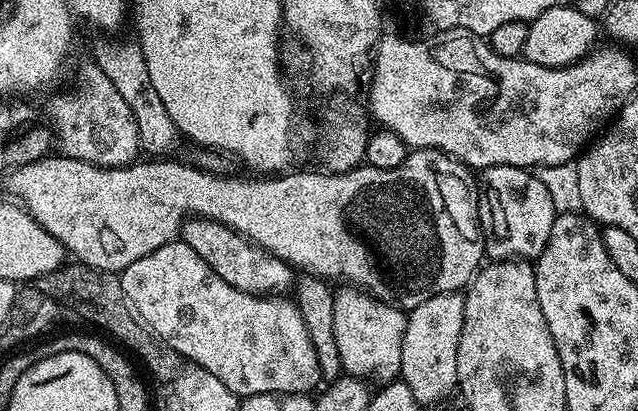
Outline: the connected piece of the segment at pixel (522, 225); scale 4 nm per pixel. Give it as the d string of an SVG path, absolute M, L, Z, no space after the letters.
M491 166L482 171L487 181L487 194L479 194L479 220L486 238L485 254L491 260L535 260L551 235L556 211L545 184L530 169L521 166Z

